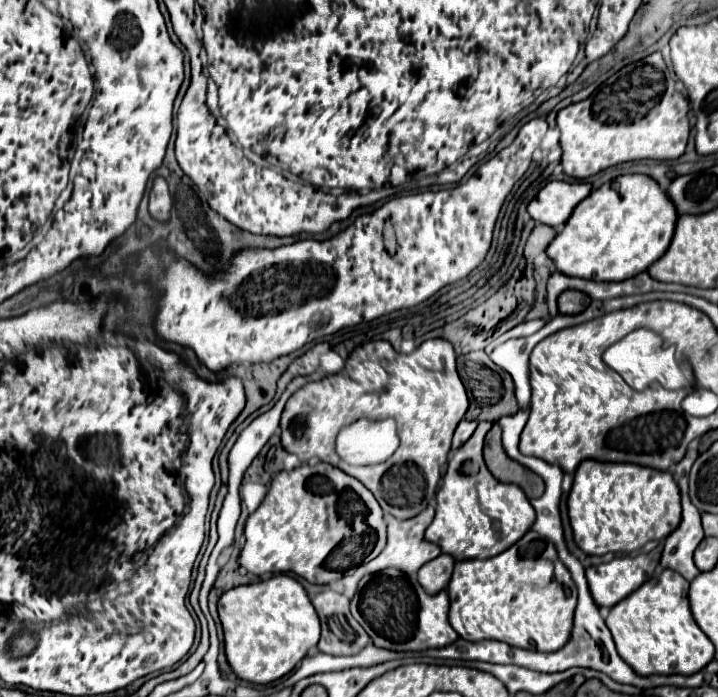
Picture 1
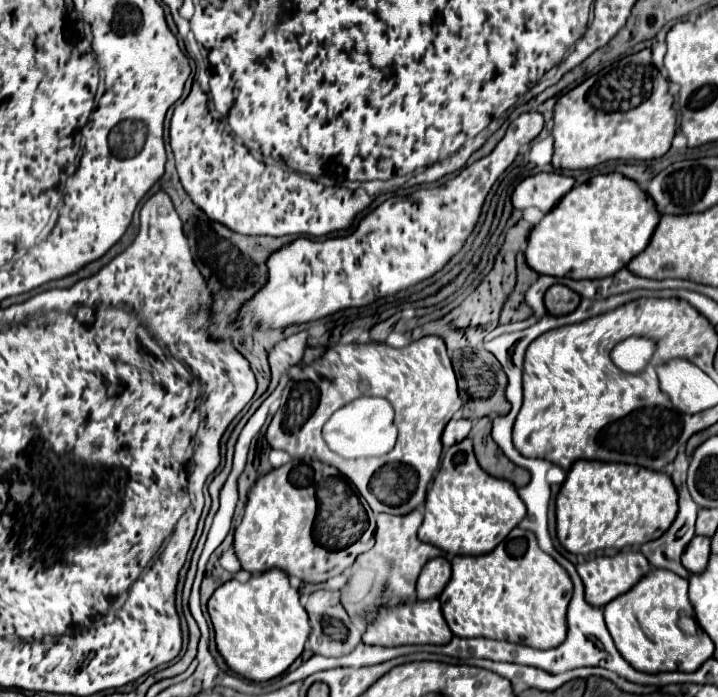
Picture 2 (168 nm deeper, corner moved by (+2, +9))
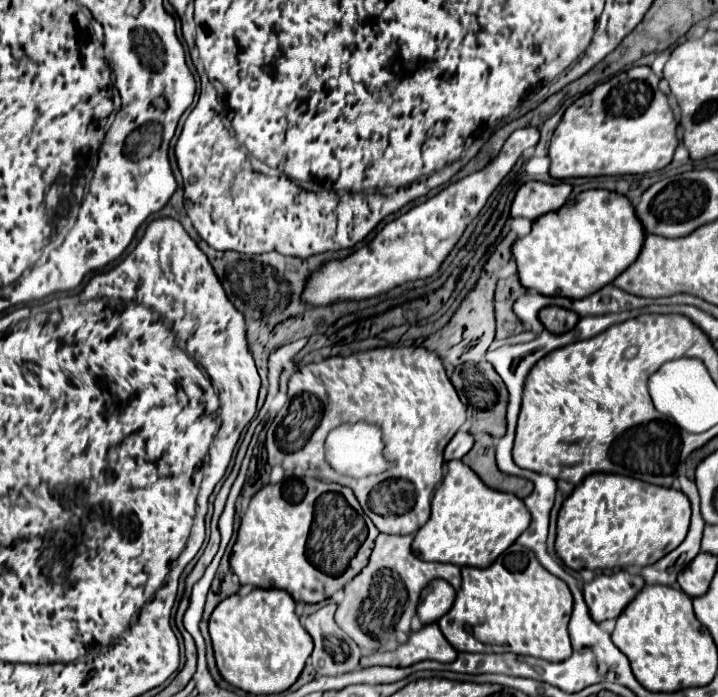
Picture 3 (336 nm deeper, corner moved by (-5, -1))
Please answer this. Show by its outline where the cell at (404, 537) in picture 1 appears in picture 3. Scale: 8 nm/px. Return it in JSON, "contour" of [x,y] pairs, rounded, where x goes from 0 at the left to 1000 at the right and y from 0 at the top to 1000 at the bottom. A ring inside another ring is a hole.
{"contour":[[[528,766],[514,809],[481,841],[481,858],[467,878],[467,892],[506,935],[539,935],[567,921],[586,846],[600,832],[617,829],[634,846],[642,841],[639,812],[584,803],[572,792],[572,775],[575,769]]]}

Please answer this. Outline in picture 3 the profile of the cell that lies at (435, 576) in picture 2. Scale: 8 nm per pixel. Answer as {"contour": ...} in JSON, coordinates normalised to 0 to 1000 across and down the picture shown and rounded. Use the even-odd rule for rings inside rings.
{"contour":[[[603,832],[586,852],[586,864],[581,872],[581,884],[586,895],[609,892],[634,864],[634,846],[625,844],[620,832]]]}

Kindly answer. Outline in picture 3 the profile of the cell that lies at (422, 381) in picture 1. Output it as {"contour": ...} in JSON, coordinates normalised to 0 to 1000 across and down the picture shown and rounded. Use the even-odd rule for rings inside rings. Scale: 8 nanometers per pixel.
{"contour":[[[539,496],[539,499],[519,499],[519,502],[508,502],[508,505],[497,505],[497,508],[489,508],[483,514],[475,514],[475,511],[467,511],[467,514],[453,514],[447,519],[433,519],[428,525],[419,525],[403,545],[403,580],[400,585],[394,585],[386,600],[375,608],[375,617],[372,617],[372,628],[377,628],[377,634],[369,634],[372,640],[372,648],[375,648],[375,666],[383,669],[383,666],[391,666],[394,671],[425,671],[425,674],[442,674],[444,686],[453,689],[453,692],[469,692],[475,697],[486,697],[494,709],[494,714],[500,717],[506,735],[519,746],[519,752],[525,755],[528,763],[536,763],[536,766],[578,766],[595,746],[597,746],[597,720],[600,720],[600,712],[603,712],[603,703],[606,697],[614,692],[617,686],[617,646],[620,640],[625,637],[625,631],[634,626],[634,620],[642,614],[642,608],[648,605],[648,582],[645,577],[639,574],[631,551],[625,548],[623,537],[620,537],[620,528],[617,528],[617,519],[611,516],[611,511],[606,511],[606,505],[595,505],[592,499],[550,499],[550,496]],[[497,603],[517,603],[522,608],[528,608],[533,614],[533,634],[536,634],[536,651],[539,657],[550,657],[550,669],[545,669],[542,674],[536,674],[533,680],[525,680],[525,683],[511,683],[511,686],[486,686],[486,683],[475,683],[469,677],[464,677],[453,660],[450,660],[450,637],[453,637],[453,628],[458,623],[461,614],[467,611],[475,611],[478,605],[497,605]]]}

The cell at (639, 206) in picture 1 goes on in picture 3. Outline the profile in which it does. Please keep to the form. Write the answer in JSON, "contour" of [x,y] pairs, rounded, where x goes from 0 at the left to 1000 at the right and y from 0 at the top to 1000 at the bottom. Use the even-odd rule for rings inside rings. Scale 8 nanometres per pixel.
{"contour":[[[818,273],[804,278],[779,301],[751,310],[742,319],[740,333],[717,344],[712,353],[712,370],[720,379],[720,393],[728,413],[748,416],[756,425],[787,425],[804,430],[831,419],[840,413],[840,407],[851,407],[870,385],[876,385],[876,379],[887,373],[896,344],[898,333],[890,327],[884,304],[879,304],[879,290],[870,281],[848,273]]]}

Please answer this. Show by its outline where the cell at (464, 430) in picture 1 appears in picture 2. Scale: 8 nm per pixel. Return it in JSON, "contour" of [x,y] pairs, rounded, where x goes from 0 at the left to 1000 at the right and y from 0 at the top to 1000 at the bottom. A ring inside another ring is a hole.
{"contour":[[[630,600],[616,623],[616,637],[618,643],[635,637],[635,634],[643,634],[657,617],[657,605],[649,603],[649,600]]]}

